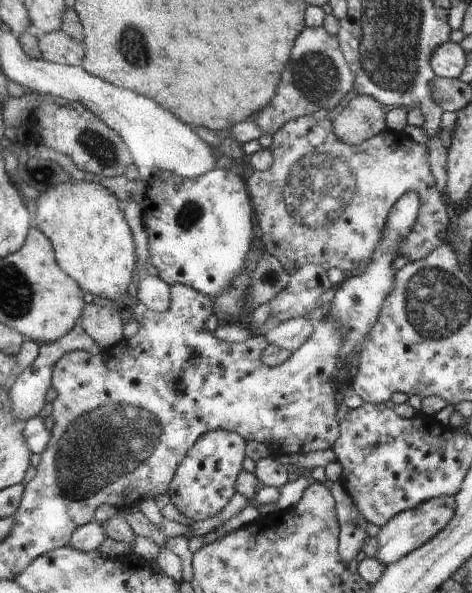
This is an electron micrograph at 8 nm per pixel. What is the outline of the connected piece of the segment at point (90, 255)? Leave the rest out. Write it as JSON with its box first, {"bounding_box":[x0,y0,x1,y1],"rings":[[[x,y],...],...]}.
{"bounding_box":[36,181,136,302],"rings":[[[74,181],[60,182],[50,186],[37,200],[36,225],[51,240],[55,248],[55,260],[59,268],[72,280],[78,282],[91,298],[113,302],[124,296],[128,284],[132,282],[136,266],[136,248],[132,240],[132,230],[128,228],[122,212],[118,210],[118,200],[98,182]]]}

